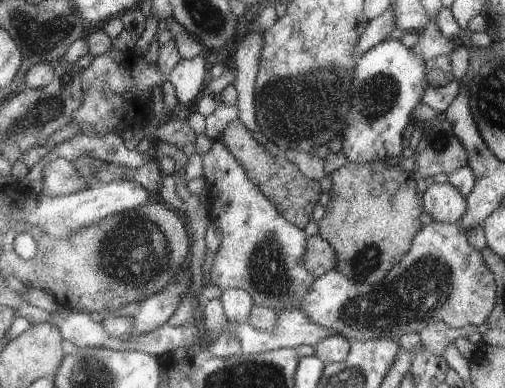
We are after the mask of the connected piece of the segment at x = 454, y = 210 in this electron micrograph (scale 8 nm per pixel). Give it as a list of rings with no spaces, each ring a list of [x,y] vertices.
[[[433,183],[422,188],[421,206],[432,221],[440,223],[456,223],[465,212],[465,198],[449,183]]]

